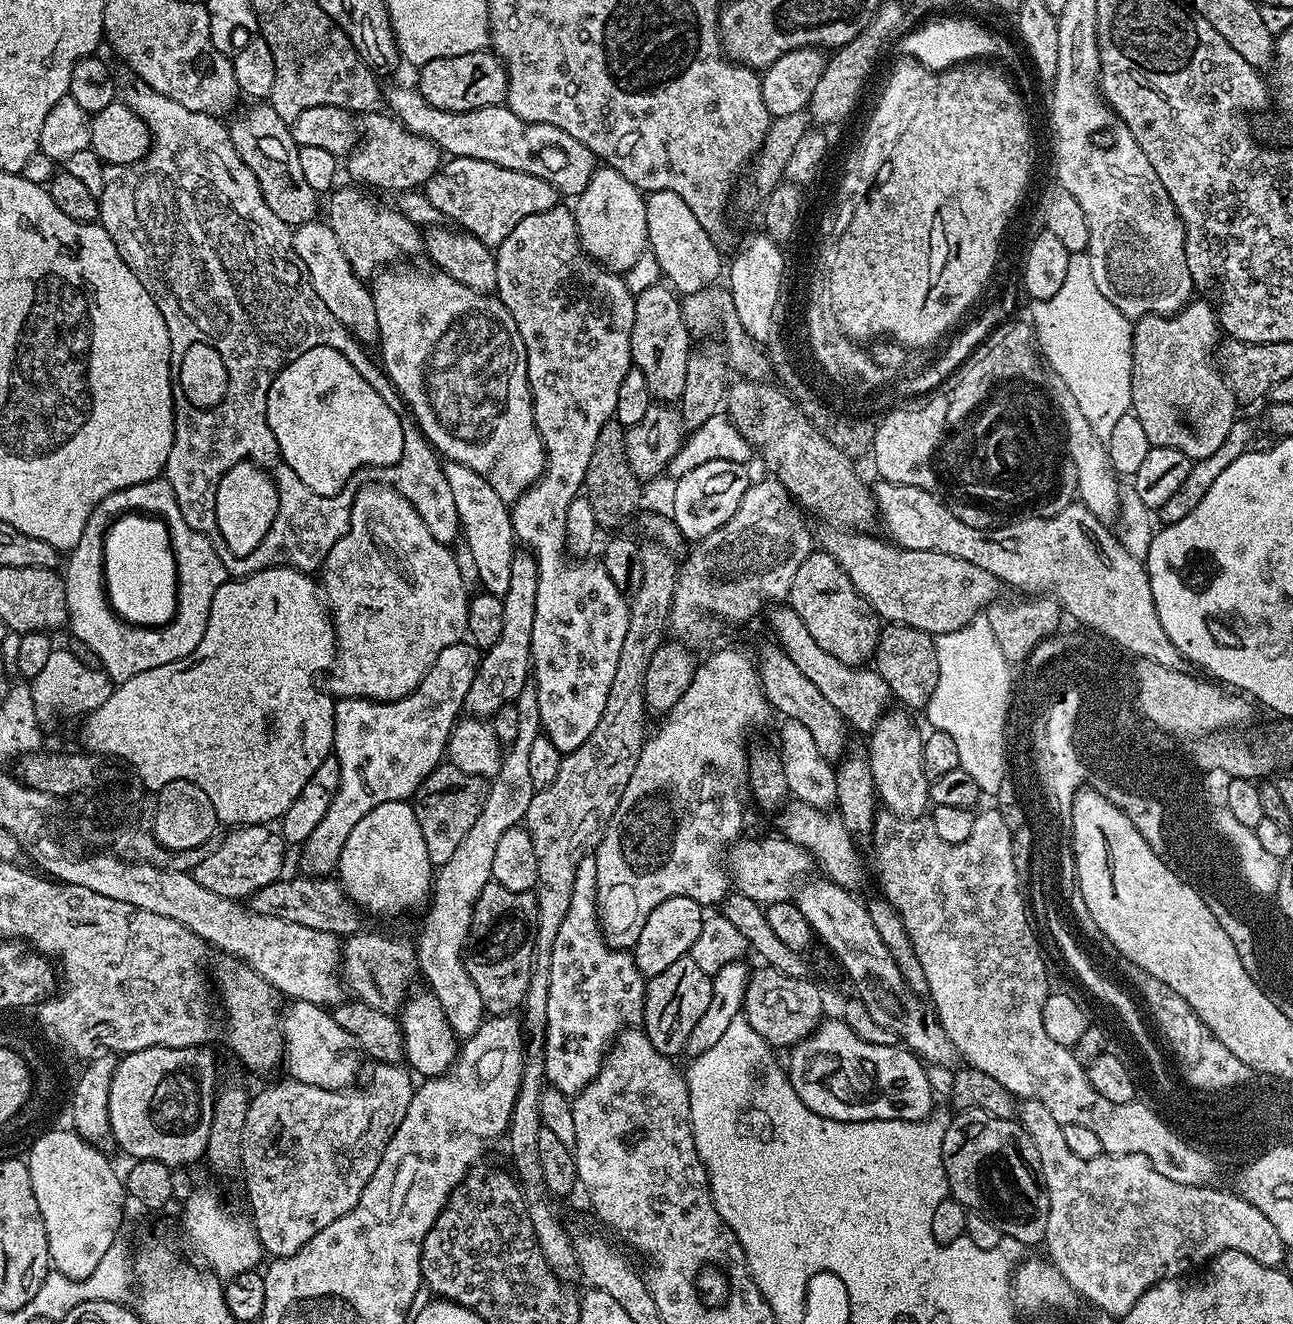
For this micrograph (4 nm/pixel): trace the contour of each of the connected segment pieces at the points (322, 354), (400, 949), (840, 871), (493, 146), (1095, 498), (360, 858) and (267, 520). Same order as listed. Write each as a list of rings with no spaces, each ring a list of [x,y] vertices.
[[[314,346],[314,350],[306,350],[306,354],[294,358],[294,362],[276,375],[266,398],[266,418],[270,430],[274,430],[281,461],[319,496],[334,496],[345,491],[347,484],[344,483],[359,468],[383,470],[396,464],[404,453],[400,417],[401,413],[390,410],[390,406],[382,402],[378,390],[346,362],[344,355],[338,350],[330,350],[330,346]]]
[[[361,930],[345,939],[342,944],[342,980],[353,997],[380,1008],[389,1014],[399,1013],[412,979],[418,976],[416,945],[411,939],[395,940],[392,936],[382,936],[378,932]]]
[[[793,799],[779,809],[779,816],[779,835],[783,836],[785,840],[794,842],[799,848],[805,848],[819,868],[821,866],[826,872],[824,874],[829,881],[842,888],[856,890],[860,884],[860,879],[864,876],[864,864],[860,861],[859,854],[856,853],[857,841],[851,832],[844,829],[844,823],[840,820],[839,815]]]
[[[415,87],[392,88],[386,92],[386,108],[391,115],[402,122],[402,126],[409,128],[414,134],[434,142],[440,147],[441,153],[449,157],[461,156],[462,158],[478,158],[482,162],[494,162],[494,166],[502,166],[506,170],[518,170],[522,174],[534,174],[534,178],[542,178],[542,182],[550,182],[550,186],[556,188],[561,197],[575,198],[586,190],[590,178],[596,173],[598,161],[595,154],[578,138],[570,138],[566,130],[558,130],[558,126],[549,124],[528,124],[514,110],[508,108],[507,103],[494,106],[482,106],[478,110],[466,110],[465,112],[451,112],[450,110],[438,110],[422,98],[422,94]]]
[[[1056,380],[1053,383],[1052,396],[1056,399],[1056,408],[1064,415],[1062,432],[1066,437],[1067,457],[1074,460],[1078,470],[1078,486],[1076,495],[1079,503],[1085,504],[1099,520],[1112,522],[1118,516],[1118,491],[1116,492],[1117,473],[1113,471],[1111,458],[1108,456],[1108,445],[1097,438],[1094,430],[1090,430],[1090,422],[1086,422],[1086,414],[1078,406],[1074,394],[1066,386],[1066,382]]]
[[[408,800],[382,802],[382,806],[374,806],[374,810],[370,810],[354,830],[350,830],[350,838],[346,838],[346,846],[342,846],[338,879],[361,909],[369,908],[372,912],[400,912],[429,899],[434,865],[430,862],[430,854],[426,854],[426,838],[422,838],[422,826],[418,826],[415,807]]]
[[[243,463],[236,464],[230,470],[226,470],[222,474],[222,482],[218,482],[218,490],[216,491],[216,521],[220,537],[222,542],[226,542],[226,546],[230,546],[230,554],[235,556],[254,554],[254,550],[262,542],[262,538],[266,538],[266,530],[270,530],[282,499],[275,479],[267,471],[252,470],[256,472],[248,472],[248,468],[249,465]]]

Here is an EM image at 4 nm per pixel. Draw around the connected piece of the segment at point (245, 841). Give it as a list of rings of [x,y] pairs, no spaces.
[[[267,824],[236,826],[229,832],[232,833],[220,845],[217,843],[191,874],[198,886],[206,886],[206,890],[214,890],[214,894],[222,894],[222,898],[243,901],[262,890],[262,886],[281,879],[286,845],[279,831]]]

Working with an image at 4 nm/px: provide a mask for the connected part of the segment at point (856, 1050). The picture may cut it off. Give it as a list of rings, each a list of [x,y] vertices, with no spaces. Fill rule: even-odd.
[[[842,1018],[825,1019],[811,1036],[793,1044],[787,1053],[786,1071],[792,1088],[822,1118],[838,1122],[862,1122],[863,1120],[926,1120],[933,1111],[932,1080],[925,1061],[904,1046],[878,1045],[866,1042],[850,1030]]]

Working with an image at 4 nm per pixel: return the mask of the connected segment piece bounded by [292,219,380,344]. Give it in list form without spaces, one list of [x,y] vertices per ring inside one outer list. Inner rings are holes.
[[[319,219],[309,220],[293,231],[292,245],[318,298],[324,300],[324,305],[332,311],[334,318],[343,322],[345,328],[362,344],[375,343],[380,331],[371,287],[361,276],[354,274],[350,262],[346,260],[346,254],[342,254],[342,246],[338,246],[338,237],[334,235],[332,227]]]

